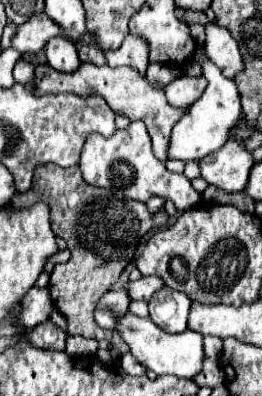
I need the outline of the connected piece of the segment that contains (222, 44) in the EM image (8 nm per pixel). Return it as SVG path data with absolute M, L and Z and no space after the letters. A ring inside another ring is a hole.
M208 23L204 49L206 49L206 55L210 57L210 61L228 79L234 79L238 75L238 71L242 71L244 65L242 65L242 55L240 55L238 43L232 39L232 35L226 29Z

